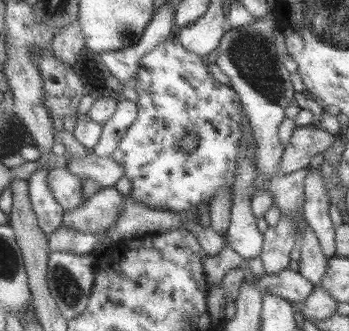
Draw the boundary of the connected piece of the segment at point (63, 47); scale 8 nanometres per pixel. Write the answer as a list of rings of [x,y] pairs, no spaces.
[[[71,21],[61,27],[51,39],[48,47],[57,57],[57,60],[72,65],[78,53],[85,47],[84,36],[81,32],[79,21]]]

